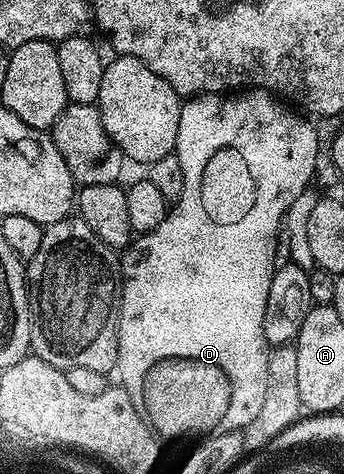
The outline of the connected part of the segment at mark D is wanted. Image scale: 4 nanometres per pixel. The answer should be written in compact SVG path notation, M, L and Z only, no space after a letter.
M248 88L243 92L198 94L189 97L180 107L178 140L174 153L178 156L178 164L182 164L186 188L182 188L182 196L169 209L162 224L158 224L158 228L154 228L149 234L139 235L122 254L120 327L116 361L116 370L118 375L120 374L118 382L130 396L134 408L161 439L192 438L195 434L211 435L223 422L233 422L236 427L248 428L256 421L258 412L262 409L266 397L266 368L270 353L264 341L264 317L266 296L270 296L270 280L278 265L276 237L281 237L284 216L290 204L294 204L294 200L298 200L298 196L302 196L302 192L309 189L310 183L315 179L317 165L322 158L320 138L316 135L315 128L307 121L311 122L295 109L285 105L276 95L255 88Z

